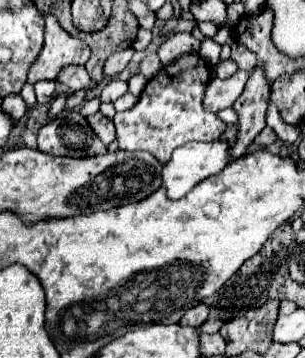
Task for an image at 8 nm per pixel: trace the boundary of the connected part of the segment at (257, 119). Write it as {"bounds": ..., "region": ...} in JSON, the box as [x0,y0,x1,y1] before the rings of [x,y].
{"bounds":[230,69,270,161],"region":[[[254,69],[242,95],[234,101],[232,109],[238,115],[236,143],[230,147],[230,161],[248,153],[254,137],[266,127],[266,109],[270,99],[270,85],[262,69]]]}

